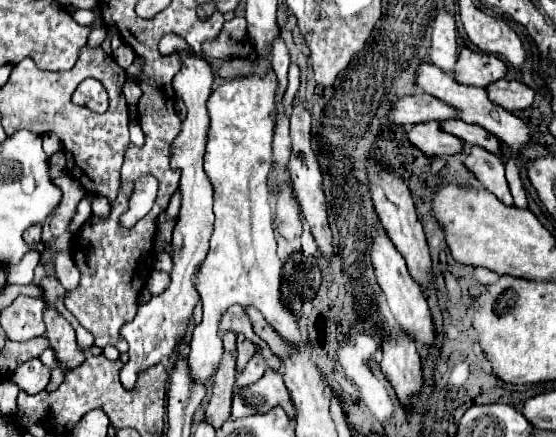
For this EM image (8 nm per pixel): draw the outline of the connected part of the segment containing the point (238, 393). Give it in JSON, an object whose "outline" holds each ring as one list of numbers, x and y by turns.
{"outline":[[267,370,259,382,233,390,231,418,263,414,275,406,281,406,291,418,295,416,295,408,289,400,283,376,279,372]]}

